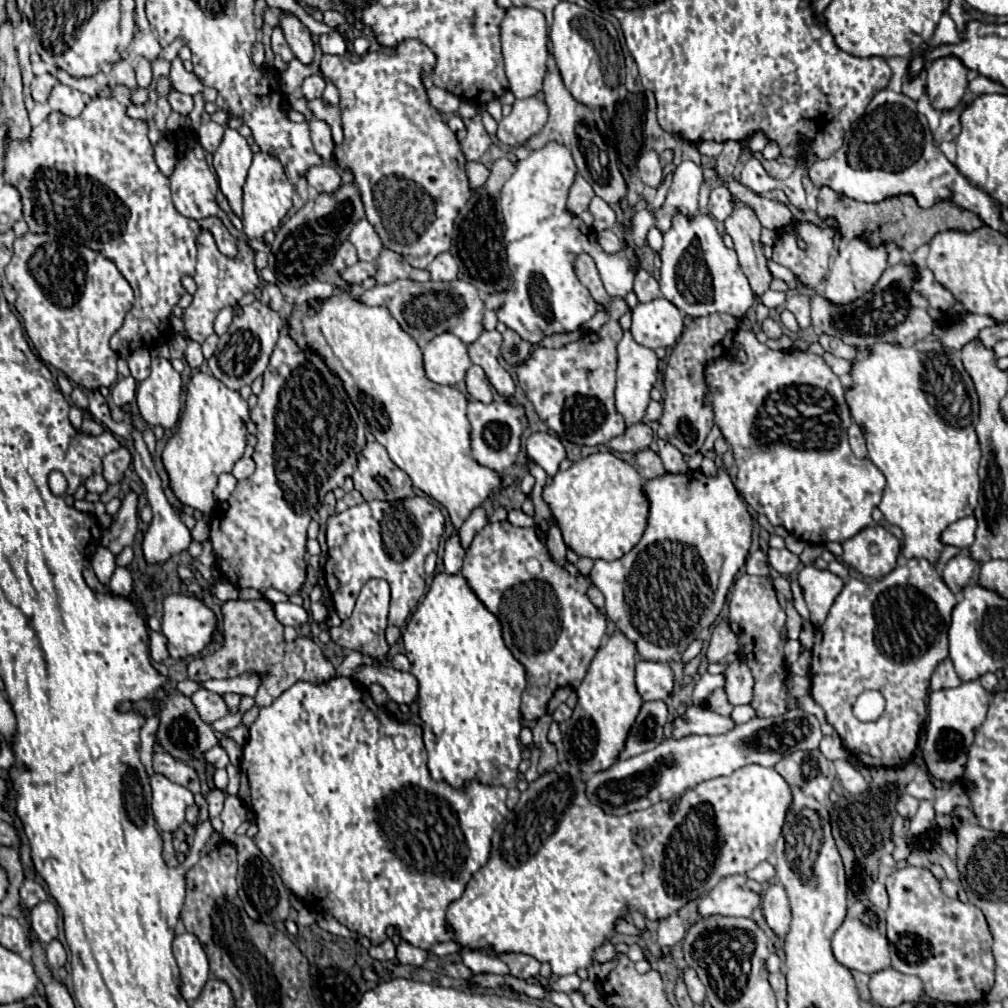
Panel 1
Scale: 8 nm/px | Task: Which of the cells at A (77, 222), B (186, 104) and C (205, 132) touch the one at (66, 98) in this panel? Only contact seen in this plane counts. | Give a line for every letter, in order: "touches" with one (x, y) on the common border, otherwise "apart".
A: touches (67, 115)
B: apart
C: apart

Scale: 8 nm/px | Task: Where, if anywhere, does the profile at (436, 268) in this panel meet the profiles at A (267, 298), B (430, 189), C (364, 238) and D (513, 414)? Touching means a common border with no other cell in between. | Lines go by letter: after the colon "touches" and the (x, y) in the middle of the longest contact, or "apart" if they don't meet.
A: apart
B: touches (437, 255)
C: apart
D: apart

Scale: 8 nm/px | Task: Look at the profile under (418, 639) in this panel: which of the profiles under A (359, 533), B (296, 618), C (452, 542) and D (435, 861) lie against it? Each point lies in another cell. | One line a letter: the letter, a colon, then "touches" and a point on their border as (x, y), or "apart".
A: touches (417, 605)
B: apart
C: touches (449, 573)
D: touches (446, 780)

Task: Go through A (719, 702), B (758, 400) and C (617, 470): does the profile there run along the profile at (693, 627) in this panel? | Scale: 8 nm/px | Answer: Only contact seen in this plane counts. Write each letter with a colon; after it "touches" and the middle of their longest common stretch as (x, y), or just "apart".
A: apart
B: touches (742, 497)
C: touches (643, 531)

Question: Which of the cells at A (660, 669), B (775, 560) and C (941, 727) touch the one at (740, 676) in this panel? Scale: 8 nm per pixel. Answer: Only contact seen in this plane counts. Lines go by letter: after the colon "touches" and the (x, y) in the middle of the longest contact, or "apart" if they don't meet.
A: apart
B: apart
C: apart

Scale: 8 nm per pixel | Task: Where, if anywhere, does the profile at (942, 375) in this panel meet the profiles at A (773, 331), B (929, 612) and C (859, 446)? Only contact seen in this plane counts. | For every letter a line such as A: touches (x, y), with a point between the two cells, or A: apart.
A: apart
B: touches (921, 558)
C: touches (863, 437)

